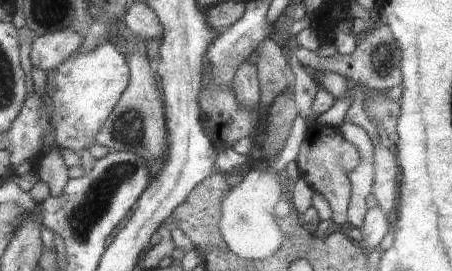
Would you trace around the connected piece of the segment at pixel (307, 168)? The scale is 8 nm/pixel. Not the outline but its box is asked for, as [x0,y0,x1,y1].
[296,123,360,225]

